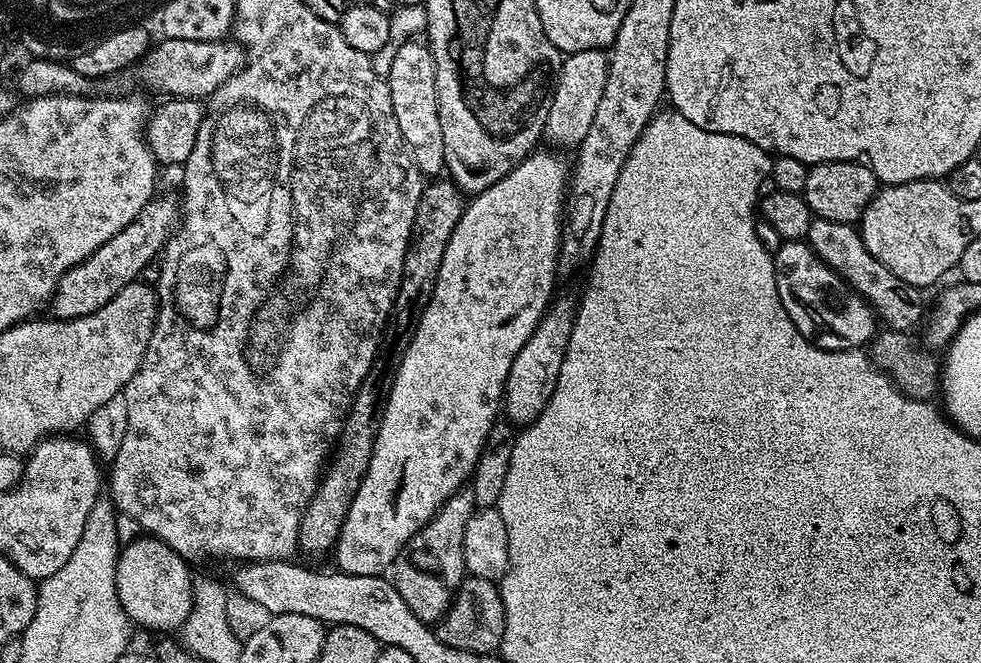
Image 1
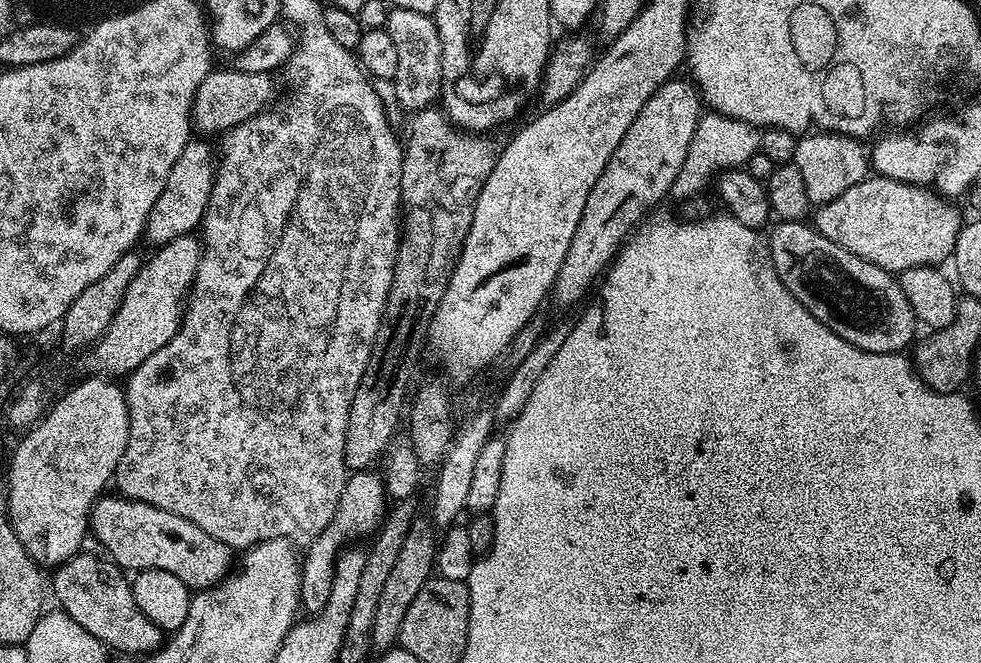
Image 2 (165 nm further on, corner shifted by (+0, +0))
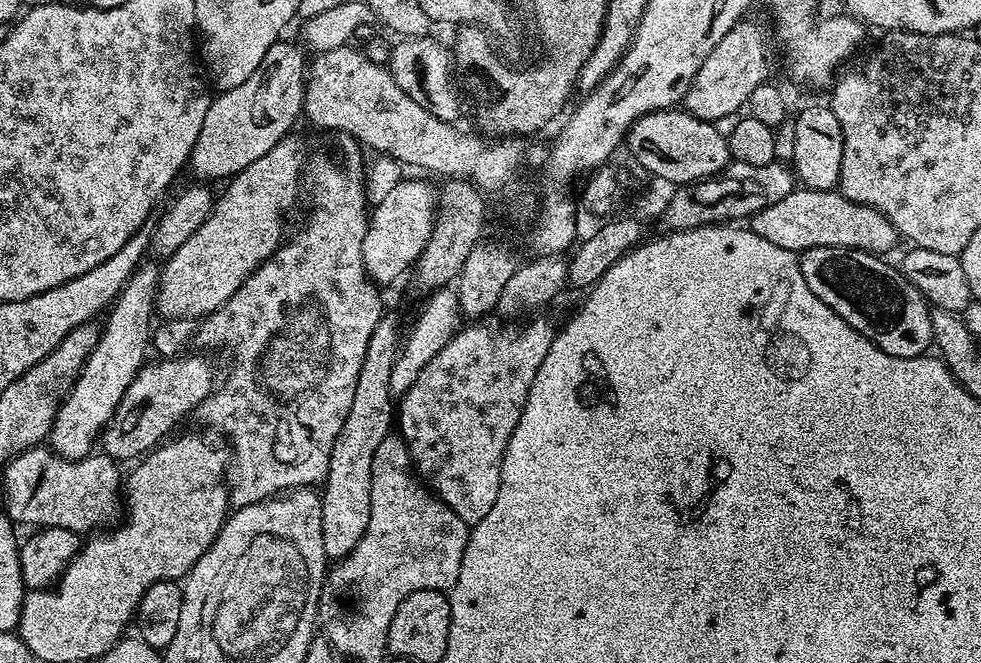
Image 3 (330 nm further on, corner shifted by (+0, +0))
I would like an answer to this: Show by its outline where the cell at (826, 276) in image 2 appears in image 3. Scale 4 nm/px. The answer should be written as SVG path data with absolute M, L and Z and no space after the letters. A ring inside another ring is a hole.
M818 246L817 248L807 248L805 252L799 253L800 269L802 278L806 278L806 286L838 314L858 334L870 338L874 346L878 346L886 354L897 356L898 358L914 358L923 356L933 347L932 338L932 308L924 295L916 289L899 267L891 268L887 264L887 259L871 252L860 252L856 248L831 248L830 246Z

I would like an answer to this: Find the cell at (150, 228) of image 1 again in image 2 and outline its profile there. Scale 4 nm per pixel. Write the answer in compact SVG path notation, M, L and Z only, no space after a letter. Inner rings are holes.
M193 138L182 150L182 154L178 154L178 162L174 162L170 169L170 178L166 178L166 186L162 194L158 194L158 202L154 202L154 210L150 210L144 227L146 240L152 246L169 244L174 242L174 238L193 235L203 225L217 166L213 145L211 148L208 144L211 143L207 139Z

